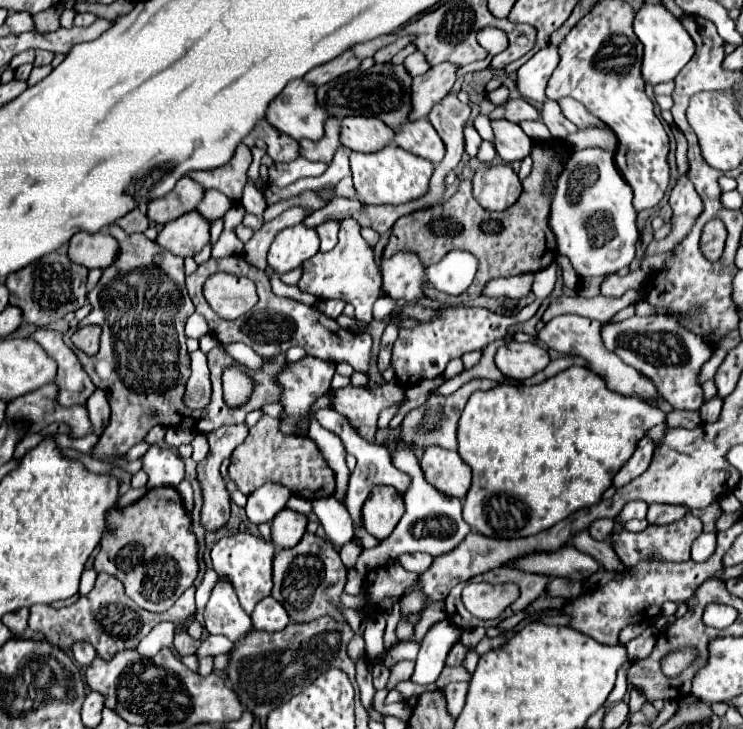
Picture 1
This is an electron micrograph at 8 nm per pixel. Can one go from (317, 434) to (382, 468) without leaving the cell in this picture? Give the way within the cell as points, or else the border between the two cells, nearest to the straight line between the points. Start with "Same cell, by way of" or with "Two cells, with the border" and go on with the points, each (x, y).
Two cells, with the border (314, 416), (315, 420), (323, 428), (334, 432), (334, 435), (343, 441), (348, 454)

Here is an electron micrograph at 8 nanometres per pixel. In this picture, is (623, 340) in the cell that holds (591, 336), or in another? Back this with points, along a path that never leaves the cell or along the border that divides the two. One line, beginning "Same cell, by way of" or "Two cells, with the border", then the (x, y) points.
Two cells, with the border (602, 327), (601, 336), (605, 348), (616, 354), (625, 364), (640, 371), (654, 386)

